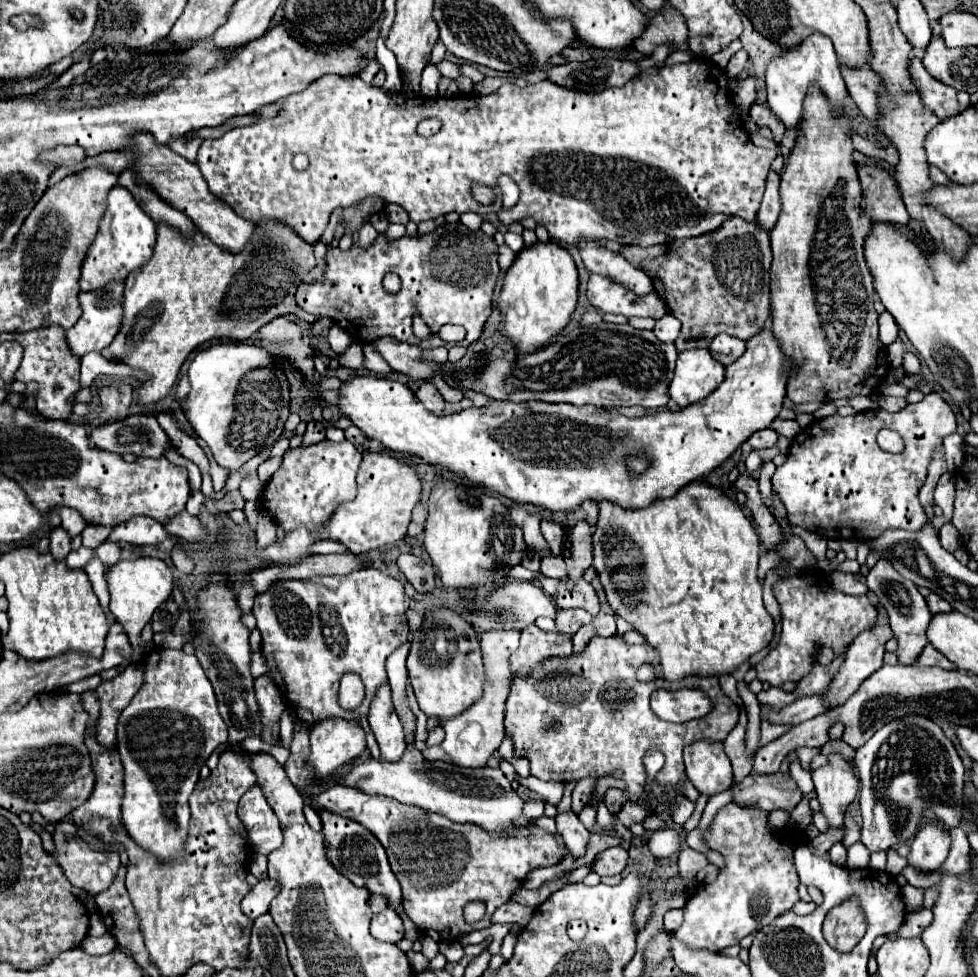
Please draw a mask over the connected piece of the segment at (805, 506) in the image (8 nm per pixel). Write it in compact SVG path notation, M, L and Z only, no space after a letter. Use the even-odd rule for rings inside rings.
M930 393L920 403L908 405L898 413L862 411L852 417L840 417L840 415L824 417L812 421L808 429L802 429L792 439L788 459L782 467L776 469L772 485L788 511L788 521L826 539L870 541L886 527L902 527L908 531L918 531L926 523L926 515L918 501L918 491L926 481L928 465L932 463L934 453L938 453L942 447L942 439L954 431L956 431L956 417L950 405L938 393ZM880 429L892 429L900 433L900 437L906 443L900 455L886 453L878 447L876 433Z

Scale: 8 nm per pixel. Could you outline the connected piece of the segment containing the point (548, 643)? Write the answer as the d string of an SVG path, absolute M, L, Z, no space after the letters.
M528 625L520 635L520 647L510 655L512 673L524 667L538 667L552 657L568 657L572 651L572 639L558 633L544 633L536 625Z

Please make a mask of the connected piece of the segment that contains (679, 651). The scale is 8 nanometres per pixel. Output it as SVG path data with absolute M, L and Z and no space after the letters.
M694 481L682 487L674 497L660 499L648 505L646 509L638 511L622 511L620 507L614 507L614 503L600 503L600 517L594 533L594 567L600 577L600 583L606 591L606 599L612 607L612 611L626 619L634 631L638 631L648 645L652 645L660 655L660 667L664 681L682 681L688 677L696 679L708 679L708 677L724 677L732 675L750 655L764 649L772 637L774 637L774 619L766 611L762 603L762 585L758 581L758 559L760 559L760 539L752 527L752 523L746 519L742 509L728 499L722 491L714 491L714 487L706 487L706 481Z

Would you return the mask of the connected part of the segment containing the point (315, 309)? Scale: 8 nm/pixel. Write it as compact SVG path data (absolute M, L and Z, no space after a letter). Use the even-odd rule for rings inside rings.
M460 221L458 223L444 223L436 227L434 233L428 235L416 235L416 237L400 237L396 241L386 241L382 235L372 243L370 249L362 251L356 245L352 245L348 251L342 249L330 249L326 253L328 269L324 277L318 283L312 285L298 285L296 291L296 305L302 307L306 313L312 313L314 317L330 317L336 321L342 329L348 331L348 335L362 343L368 339L374 339L374 335L392 335L398 337L404 343L412 343L418 347L440 347L444 345L442 339L426 339L420 341L412 333L412 315L414 311L420 313L424 323L430 327L432 333L438 333L438 329L446 323L462 325L466 329L466 339L460 341L460 345L468 347L472 341L476 341L482 333L484 321L488 319L492 311L492 291L500 273L498 267L498 245L492 237L486 237L482 231L470 231ZM392 271L402 279L402 289L398 293L386 293L382 279L384 275Z

